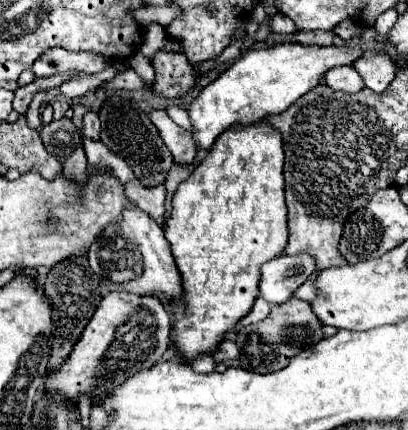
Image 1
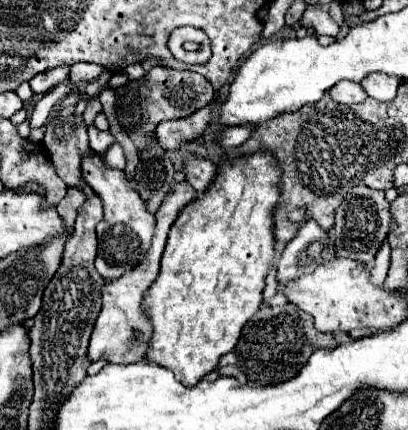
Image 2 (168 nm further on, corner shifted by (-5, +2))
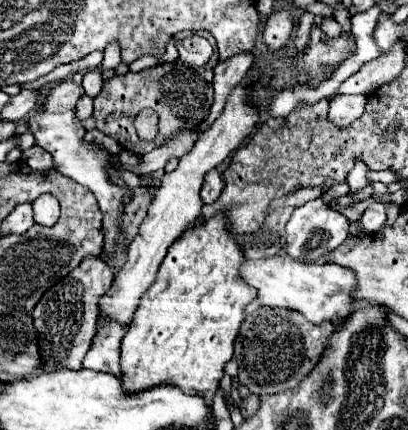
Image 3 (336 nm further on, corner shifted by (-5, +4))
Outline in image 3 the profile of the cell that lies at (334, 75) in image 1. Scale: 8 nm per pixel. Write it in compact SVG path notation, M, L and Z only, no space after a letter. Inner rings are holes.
M334 94L330 98L330 120L336 126L346 126L352 124L352 120L356 120L358 116L362 116L364 106L366 106L366 96L358 96L358 94Z

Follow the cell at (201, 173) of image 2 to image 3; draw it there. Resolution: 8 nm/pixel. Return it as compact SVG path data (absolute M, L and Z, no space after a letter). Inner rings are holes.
M212 168L212 170L204 176L204 186L202 186L202 200L204 200L204 204L212 204L212 202L220 196L222 188L224 188L224 180L220 178L218 170Z

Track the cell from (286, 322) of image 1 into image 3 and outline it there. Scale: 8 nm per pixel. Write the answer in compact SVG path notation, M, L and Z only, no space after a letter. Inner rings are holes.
M266 306L258 308L246 316L236 338L234 360L238 362L240 382L258 396L296 388L318 366L334 332L334 324L314 326L296 310Z

